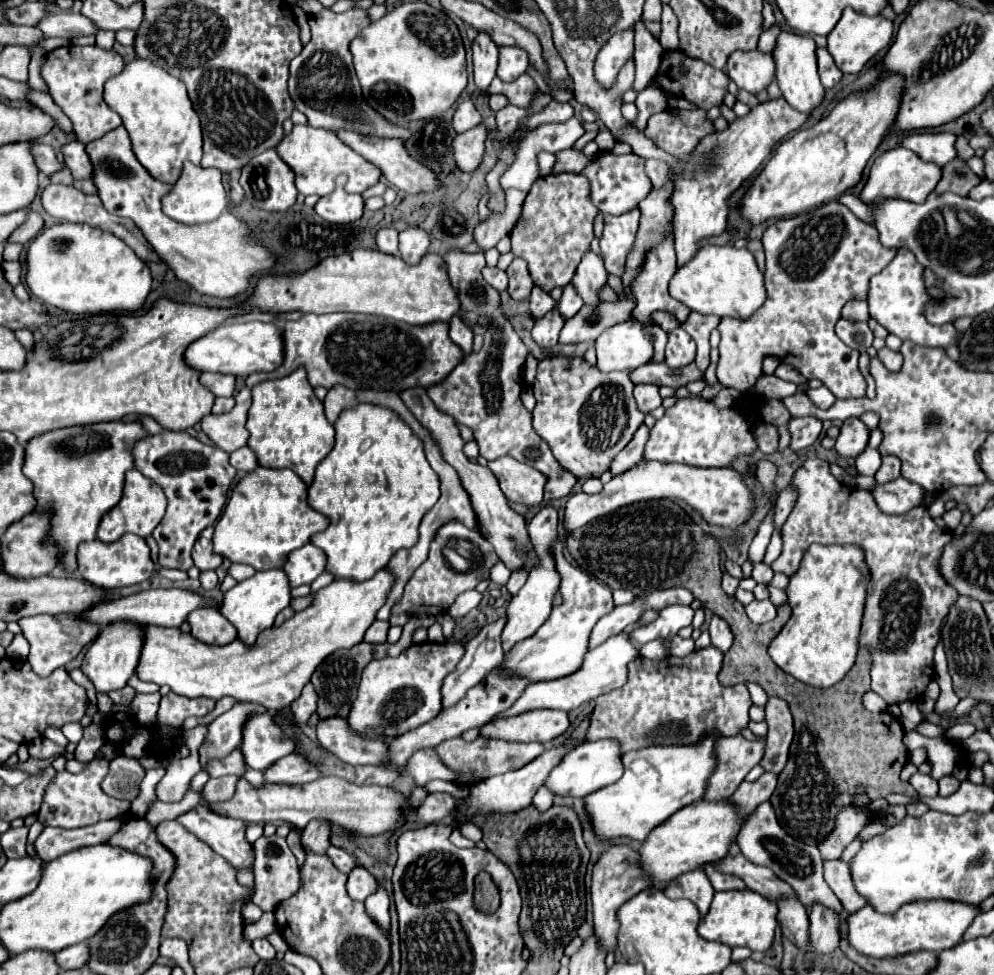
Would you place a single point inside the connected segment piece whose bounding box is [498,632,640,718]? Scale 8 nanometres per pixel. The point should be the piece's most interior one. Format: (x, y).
(606, 667)

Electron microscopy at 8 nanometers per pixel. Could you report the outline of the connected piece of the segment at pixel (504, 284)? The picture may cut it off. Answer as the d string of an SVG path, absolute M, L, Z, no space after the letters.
M484 268L482 270L482 274L484 274L484 280L490 284L490 286L494 286L498 292L502 292L502 290L506 290L508 288L508 276L506 276L506 272L502 272L502 270L498 270L498 268Z

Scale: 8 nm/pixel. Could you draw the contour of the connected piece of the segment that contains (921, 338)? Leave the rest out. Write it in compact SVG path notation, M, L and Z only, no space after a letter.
M898 250L888 268L870 278L870 290L868 290L870 318L882 324L890 334L898 336L900 340L910 340L918 346L930 346L930 348L946 350L948 346L958 344L960 334L952 322L944 326L928 324L924 316L924 306L928 306L928 302L934 302L934 298L928 294L924 286L924 268L916 262L910 250Z

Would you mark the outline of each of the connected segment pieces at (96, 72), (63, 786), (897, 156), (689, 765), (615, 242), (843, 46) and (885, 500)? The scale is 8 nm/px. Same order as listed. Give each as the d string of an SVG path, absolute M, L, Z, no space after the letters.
M66 46L46 54L40 74L48 86L48 94L52 96L52 100L70 118L72 130L80 142L88 144L122 124L120 116L114 110L110 110L110 106L102 100L104 82L120 74L122 68L124 68L124 60L118 52L102 50L98 46L84 46L84 48Z
M102 752L80 772L80 774L70 774L70 772L58 772L56 778L52 778L52 786L48 786L42 808L38 812L38 820L44 826L60 826L60 828L80 828L80 826L90 826L100 820L108 818L118 818L130 810L128 800L116 800L104 794L102 790L102 780L108 774L108 760L102 758Z
M902 146L884 152L882 156L878 156L870 168L870 176L868 182L860 194L862 202L872 202L876 196L904 196L904 200L908 202L916 202L922 204L928 194L936 188L940 180L940 168L934 162L924 162L920 160L916 154L912 154L912 150L906 150Z
M710 730L692 746L648 746L624 754L624 774L618 782L586 796L586 808L592 816L598 838L628 836L644 842L644 838L680 808L700 800L706 792L708 778L716 768L718 730Z
M638 208L620 216L610 216L610 214L604 216L604 232L600 238L600 250L602 250L606 270L610 274L616 274L618 278L624 272L626 256L638 232L638 218L640 218Z
M846 8L840 22L828 34L828 52L844 74L858 74L872 56L876 56L882 48L890 44L892 32L892 20L886 20L882 16L864 16L860 12L854 12L852 8Z
M896 478L884 486L876 484L872 488L872 496L876 506L884 514L904 514L912 510L914 506L922 504L924 490L904 478Z

